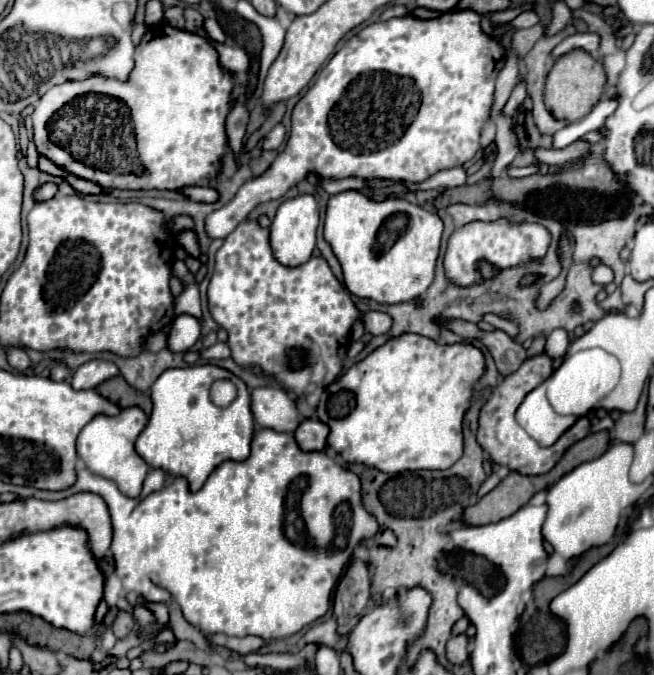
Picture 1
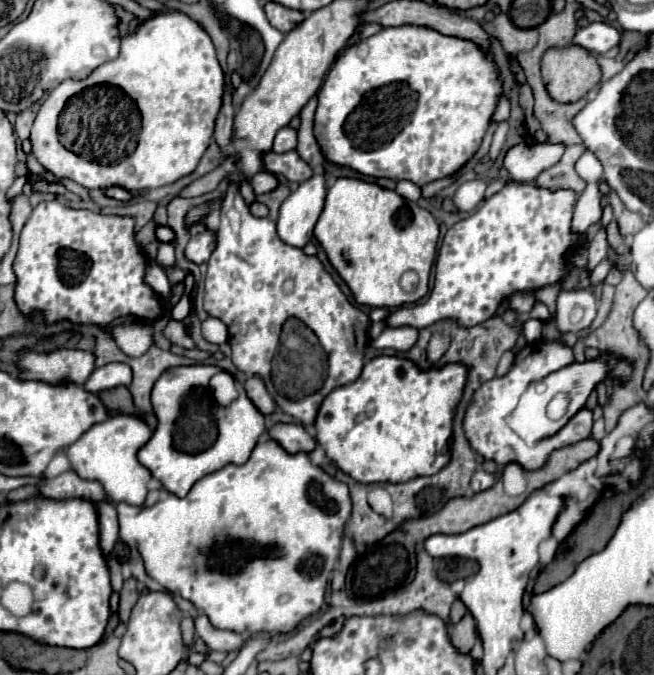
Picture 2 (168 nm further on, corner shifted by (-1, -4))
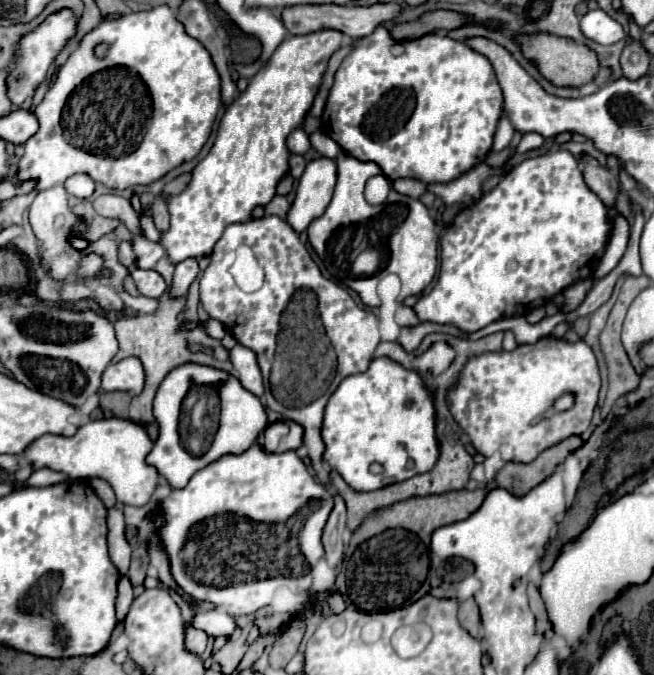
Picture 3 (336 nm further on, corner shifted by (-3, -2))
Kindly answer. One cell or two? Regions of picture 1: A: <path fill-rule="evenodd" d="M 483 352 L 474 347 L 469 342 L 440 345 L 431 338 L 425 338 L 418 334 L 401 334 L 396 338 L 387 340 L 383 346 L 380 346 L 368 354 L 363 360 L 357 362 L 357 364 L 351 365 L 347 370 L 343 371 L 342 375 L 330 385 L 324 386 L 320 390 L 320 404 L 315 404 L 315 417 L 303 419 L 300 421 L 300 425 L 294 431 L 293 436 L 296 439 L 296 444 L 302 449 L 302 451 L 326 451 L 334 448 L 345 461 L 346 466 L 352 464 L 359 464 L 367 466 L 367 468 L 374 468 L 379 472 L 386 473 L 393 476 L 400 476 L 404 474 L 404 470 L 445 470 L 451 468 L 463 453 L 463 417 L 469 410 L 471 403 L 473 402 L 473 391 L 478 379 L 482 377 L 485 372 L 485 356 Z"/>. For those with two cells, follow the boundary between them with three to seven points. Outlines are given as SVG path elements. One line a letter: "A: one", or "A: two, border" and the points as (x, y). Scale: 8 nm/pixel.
A: two, border (315, 417), (323, 421), (329, 428), (326, 439), (327, 447)

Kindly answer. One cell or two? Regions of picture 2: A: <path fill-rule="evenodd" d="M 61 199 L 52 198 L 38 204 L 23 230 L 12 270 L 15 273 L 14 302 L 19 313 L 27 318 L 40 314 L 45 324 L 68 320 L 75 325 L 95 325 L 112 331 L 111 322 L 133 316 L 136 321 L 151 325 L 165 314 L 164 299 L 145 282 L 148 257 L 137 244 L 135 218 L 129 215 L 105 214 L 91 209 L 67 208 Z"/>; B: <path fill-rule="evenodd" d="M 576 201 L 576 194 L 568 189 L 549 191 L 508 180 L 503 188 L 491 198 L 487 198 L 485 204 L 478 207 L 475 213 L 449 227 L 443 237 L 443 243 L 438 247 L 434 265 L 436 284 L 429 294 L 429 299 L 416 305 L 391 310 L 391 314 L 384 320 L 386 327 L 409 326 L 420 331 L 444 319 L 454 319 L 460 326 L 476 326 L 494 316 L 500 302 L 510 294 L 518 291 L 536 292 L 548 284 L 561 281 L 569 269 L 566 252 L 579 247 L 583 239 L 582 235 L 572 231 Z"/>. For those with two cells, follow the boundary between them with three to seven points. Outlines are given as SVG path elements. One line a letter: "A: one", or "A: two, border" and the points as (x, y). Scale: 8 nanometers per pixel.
A: one
B: one

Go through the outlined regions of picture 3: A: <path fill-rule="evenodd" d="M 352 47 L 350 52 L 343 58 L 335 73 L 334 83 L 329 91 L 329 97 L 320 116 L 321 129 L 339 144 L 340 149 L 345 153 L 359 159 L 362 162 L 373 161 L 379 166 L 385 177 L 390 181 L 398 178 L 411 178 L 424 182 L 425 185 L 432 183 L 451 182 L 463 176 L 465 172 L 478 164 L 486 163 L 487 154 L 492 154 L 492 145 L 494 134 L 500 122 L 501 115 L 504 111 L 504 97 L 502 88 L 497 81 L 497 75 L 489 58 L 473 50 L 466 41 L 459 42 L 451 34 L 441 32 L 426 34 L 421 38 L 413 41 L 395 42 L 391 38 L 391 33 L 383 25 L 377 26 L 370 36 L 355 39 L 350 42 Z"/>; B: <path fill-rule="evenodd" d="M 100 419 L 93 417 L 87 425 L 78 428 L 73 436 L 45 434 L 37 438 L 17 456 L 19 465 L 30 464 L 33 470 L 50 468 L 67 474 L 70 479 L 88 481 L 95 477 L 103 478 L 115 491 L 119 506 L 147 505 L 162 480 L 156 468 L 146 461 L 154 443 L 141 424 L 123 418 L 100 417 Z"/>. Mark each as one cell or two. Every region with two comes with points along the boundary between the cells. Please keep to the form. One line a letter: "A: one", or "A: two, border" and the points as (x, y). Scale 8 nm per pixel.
A: one
B: one

